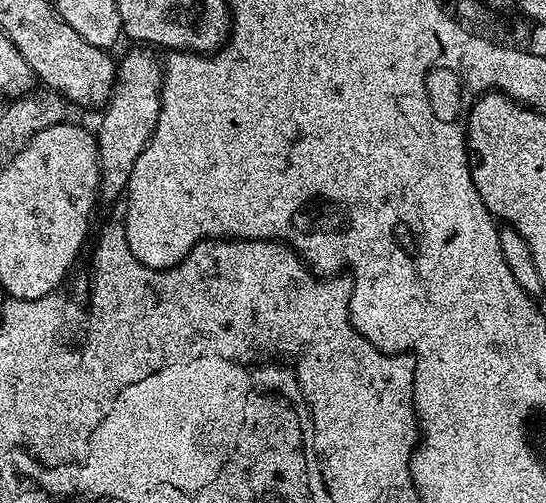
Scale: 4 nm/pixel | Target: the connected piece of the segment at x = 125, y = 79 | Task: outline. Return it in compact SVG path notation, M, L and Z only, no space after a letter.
M130 48L116 66L110 100L101 111L102 123L96 129L98 139L98 196L104 203L114 202L126 193L136 156L144 152L154 135L162 107L162 72L160 58L150 48Z

